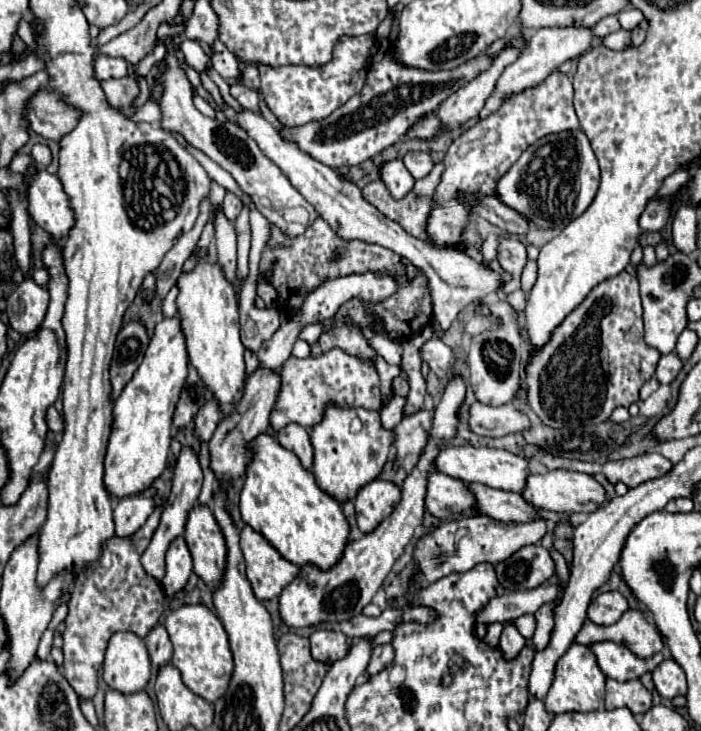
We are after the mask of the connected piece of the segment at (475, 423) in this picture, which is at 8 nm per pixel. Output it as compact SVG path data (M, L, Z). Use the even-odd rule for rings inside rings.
M475 401L469 409L469 429L475 435L503 437L509 433L523 431L527 427L529 427L527 415L517 407L513 407L513 403L493 407Z

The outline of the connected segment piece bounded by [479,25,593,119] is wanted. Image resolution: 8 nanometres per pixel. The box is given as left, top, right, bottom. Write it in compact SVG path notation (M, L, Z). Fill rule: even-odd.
M569 25L569 27L543 27L543 29L537 29L537 31L529 37L527 47L525 47L525 51L521 53L521 57L519 57L515 63L511 63L511 65L503 71L501 79L497 81L497 91L493 91L493 95L487 99L487 103L485 103L485 107L481 109L479 117L485 119L485 117L491 115L493 111L497 111L497 107L499 107L505 99L509 99L513 93L521 93L521 91L527 89L527 87L539 85L539 83L545 81L545 79L551 75L551 71L553 71L555 67L559 67L561 63L581 57L585 51L591 49L591 41L593 41L593 29L591 29L591 27L583 27L583 25L579 25L579 27Z

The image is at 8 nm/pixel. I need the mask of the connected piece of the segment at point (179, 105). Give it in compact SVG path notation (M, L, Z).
M169 43L167 55L163 59L163 65L165 65L165 69L161 73L163 93L157 101L161 115L163 115L161 127L165 131L183 135L183 139L191 147L203 151L217 165L221 165L227 173L231 173L231 177L241 185L241 189L253 199L257 211L263 213L269 221L273 221L273 225L277 225L283 233L287 233L289 237L301 235L307 227L305 225L305 209L313 219L315 217L313 207L291 185L291 181L283 175L283 171L269 157L263 155L263 151L257 147L257 143L253 139L249 139L249 135L239 125L235 125L231 121L221 123L221 121L211 119L211 117L203 115L201 111L197 111L197 107L193 105L193 97L191 97L191 81L187 79L185 71L181 69L181 63L175 55L177 47L179 47L179 43Z

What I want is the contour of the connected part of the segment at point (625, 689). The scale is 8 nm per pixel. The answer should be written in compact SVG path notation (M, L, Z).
M607 679L607 697L605 697L605 707L607 709L617 709L617 707L627 707L635 715L641 715L649 711L651 707L651 693L641 685L639 679L633 681L615 681Z

